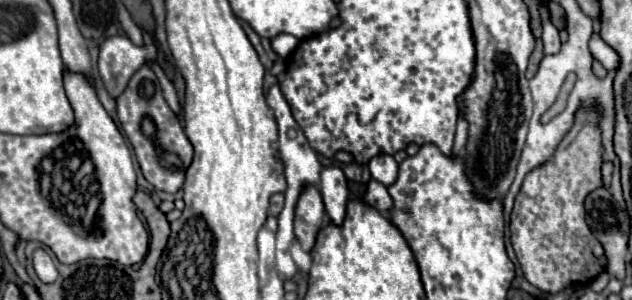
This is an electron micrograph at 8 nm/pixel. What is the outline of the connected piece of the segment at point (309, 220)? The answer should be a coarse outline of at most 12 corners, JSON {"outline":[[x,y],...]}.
{"outline":[[304,185],[294,215],[294,233],[310,251],[324,225],[316,185]]}

